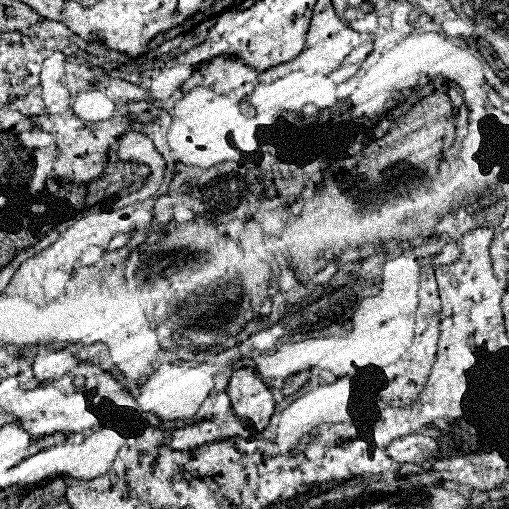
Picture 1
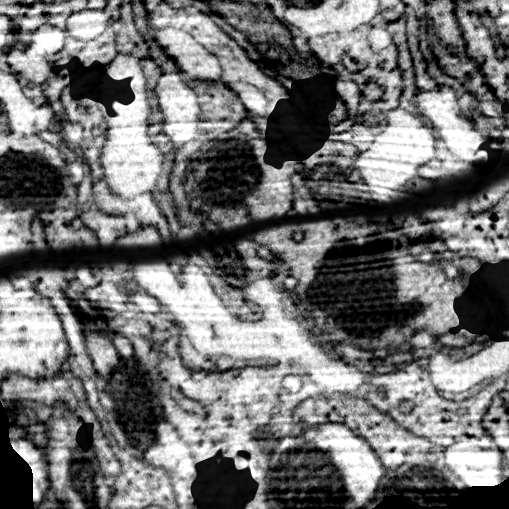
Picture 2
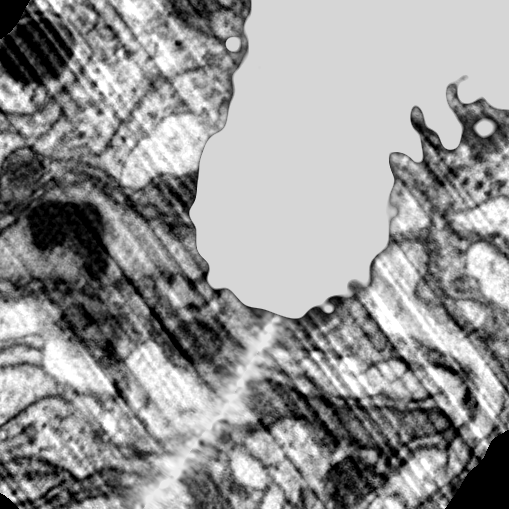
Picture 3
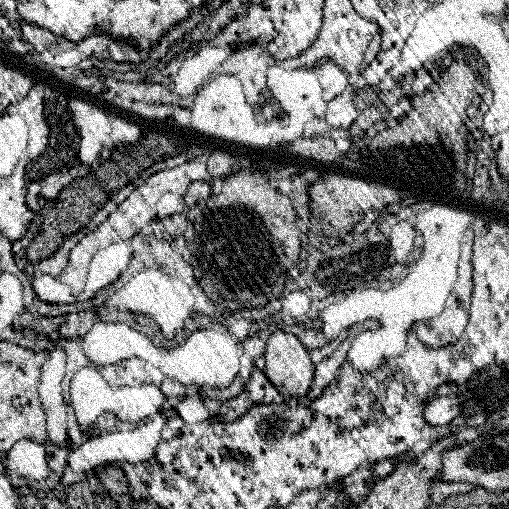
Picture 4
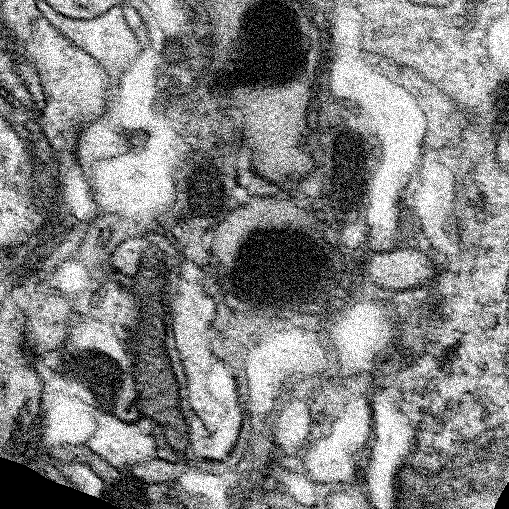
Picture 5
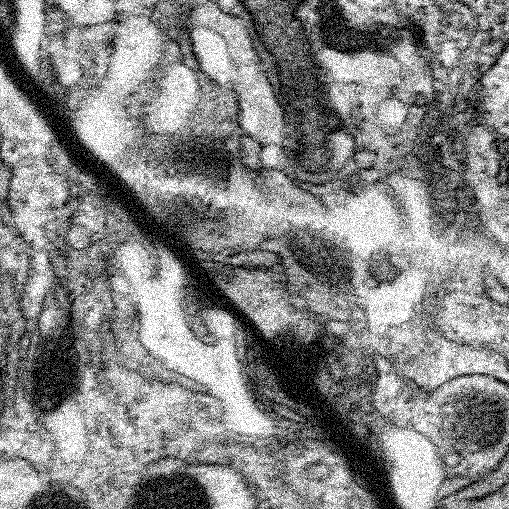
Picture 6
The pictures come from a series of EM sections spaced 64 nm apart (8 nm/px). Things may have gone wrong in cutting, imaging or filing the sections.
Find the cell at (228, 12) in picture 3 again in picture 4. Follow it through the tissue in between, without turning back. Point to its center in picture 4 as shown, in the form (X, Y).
(442, 411)

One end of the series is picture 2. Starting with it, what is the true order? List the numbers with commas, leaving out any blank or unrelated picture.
2, 6, 4, 5, 1, 3

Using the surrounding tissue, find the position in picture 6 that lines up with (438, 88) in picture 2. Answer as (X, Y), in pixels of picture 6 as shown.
(431, 182)

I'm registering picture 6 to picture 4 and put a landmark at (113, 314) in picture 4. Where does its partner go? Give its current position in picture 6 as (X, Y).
(161, 47)

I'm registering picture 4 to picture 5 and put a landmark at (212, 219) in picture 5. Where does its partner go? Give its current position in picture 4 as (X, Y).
(251, 169)

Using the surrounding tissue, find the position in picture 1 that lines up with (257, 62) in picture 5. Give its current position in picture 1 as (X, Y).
(364, 190)

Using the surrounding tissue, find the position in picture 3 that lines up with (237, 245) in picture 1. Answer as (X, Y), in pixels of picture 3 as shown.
(217, 298)

